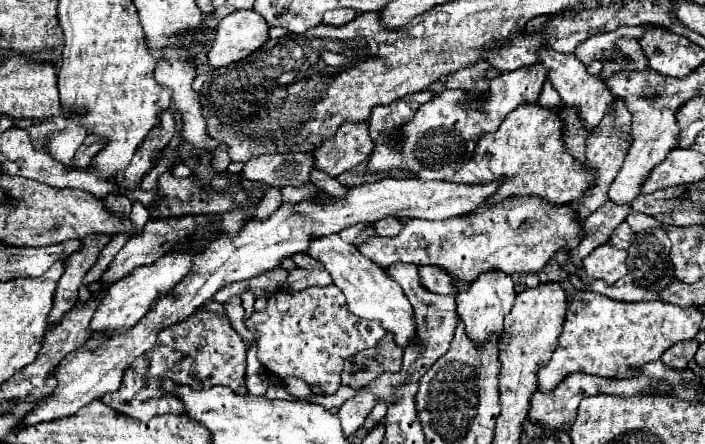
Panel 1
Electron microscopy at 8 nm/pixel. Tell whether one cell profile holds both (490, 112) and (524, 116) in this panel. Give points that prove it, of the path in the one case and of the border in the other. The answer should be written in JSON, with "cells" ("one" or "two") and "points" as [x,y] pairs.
{"cells":"two","points":[[468,162],[469,159],[472,159],[477,141],[485,133],[497,131],[501,123],[520,106],[537,104]]}

